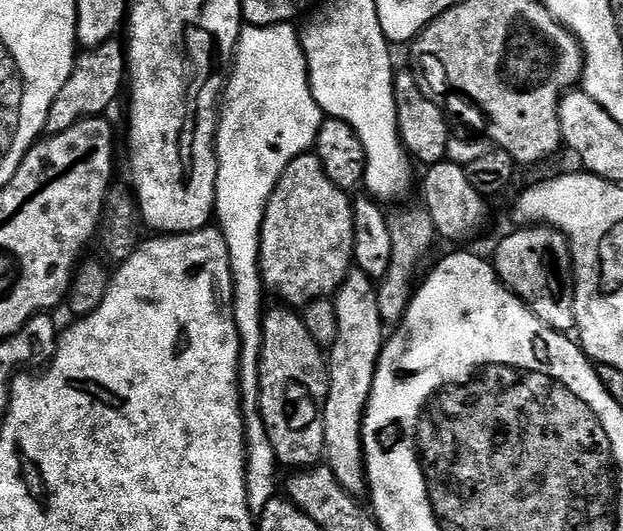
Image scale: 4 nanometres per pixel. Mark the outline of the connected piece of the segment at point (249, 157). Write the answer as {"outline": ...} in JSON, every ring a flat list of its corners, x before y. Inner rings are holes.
{"outline":[[246,25,237,41,237,53,231,73,219,99,217,120,217,204,215,222,227,240,229,263,233,273,233,315,241,341,241,414,244,416,246,441,246,477,249,510,261,515,267,504,276,497,279,463,271,445,261,412,261,347,265,345,263,332,266,287,261,280,261,225,271,192,283,176,287,164,301,154,314,149,323,115,309,87,309,65,301,47,298,27]]}

